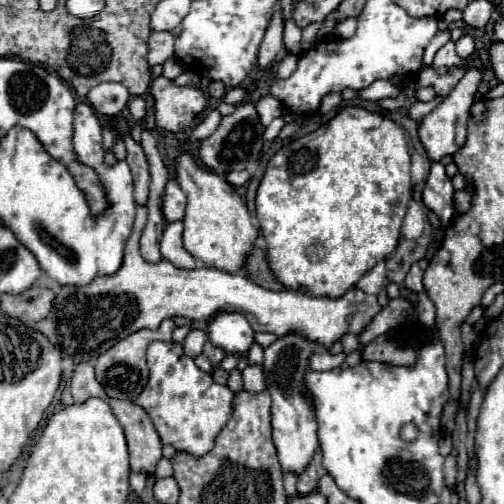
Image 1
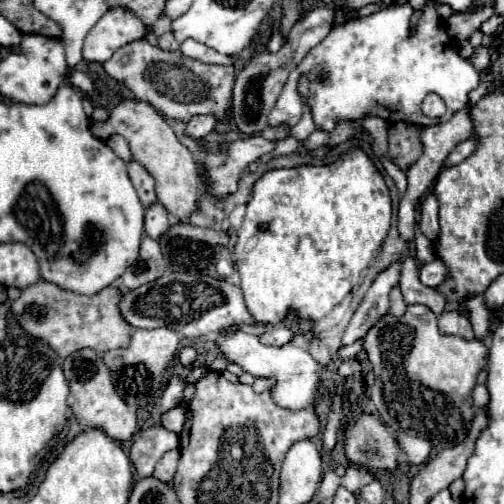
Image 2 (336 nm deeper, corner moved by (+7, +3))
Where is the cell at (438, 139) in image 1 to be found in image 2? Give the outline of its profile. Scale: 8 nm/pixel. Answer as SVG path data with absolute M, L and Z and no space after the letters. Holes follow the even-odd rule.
M476 47L474 49L474 55L470 57L472 65L478 69L478 71L484 71L490 67L490 51L488 47Z

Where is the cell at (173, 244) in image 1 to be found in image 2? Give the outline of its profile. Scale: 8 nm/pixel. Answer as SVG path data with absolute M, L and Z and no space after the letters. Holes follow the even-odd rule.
M154 203L146 209L144 229L152 239L160 239L170 229L170 215L160 203Z

